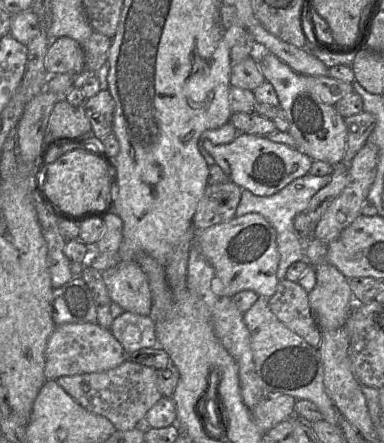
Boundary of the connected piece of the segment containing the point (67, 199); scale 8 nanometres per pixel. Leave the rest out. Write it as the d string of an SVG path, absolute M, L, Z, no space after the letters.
M81 147L71 148L57 160L50 161L43 170L41 183L51 201L71 213L101 209L108 200L108 174L105 163Z

